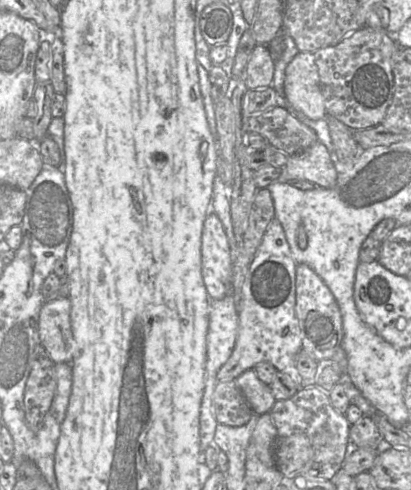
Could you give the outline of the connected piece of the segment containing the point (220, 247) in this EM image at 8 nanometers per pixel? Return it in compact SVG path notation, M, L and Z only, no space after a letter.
M210 212L202 233L202 273L211 300L223 299L231 293L233 261L225 228Z

